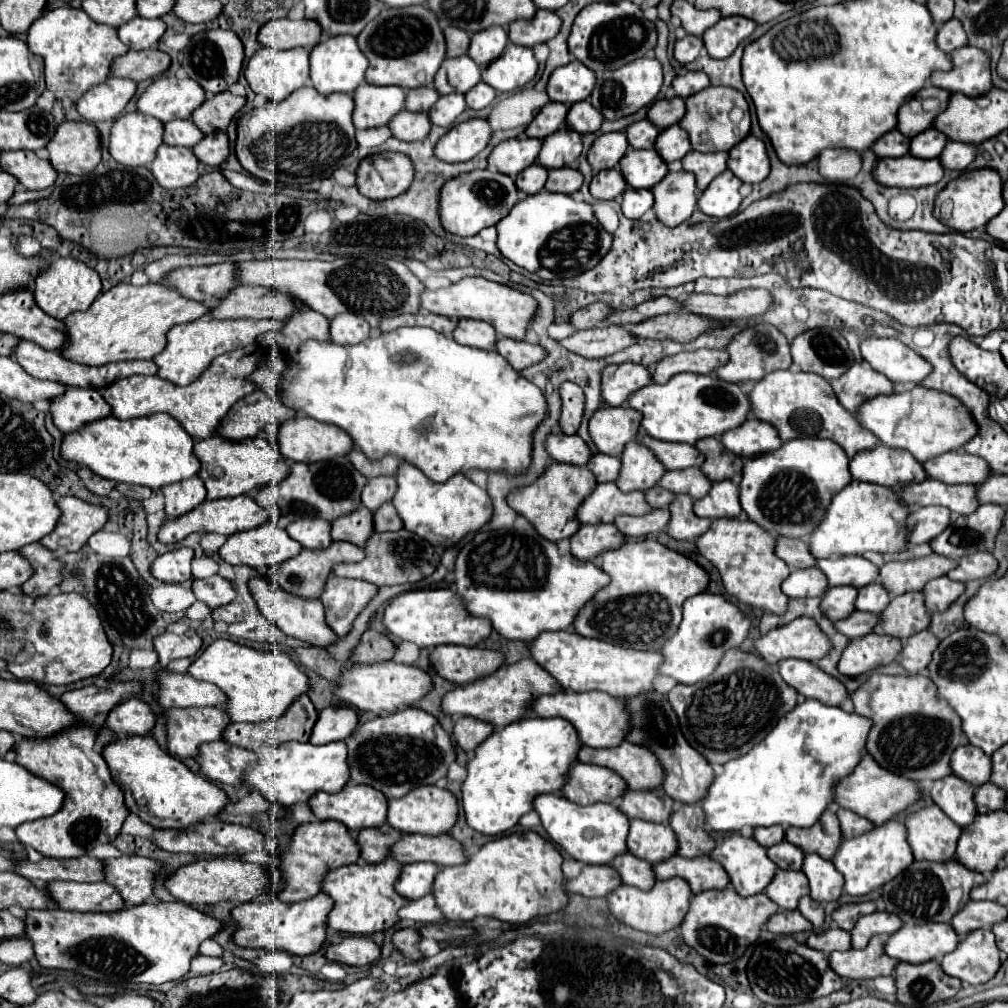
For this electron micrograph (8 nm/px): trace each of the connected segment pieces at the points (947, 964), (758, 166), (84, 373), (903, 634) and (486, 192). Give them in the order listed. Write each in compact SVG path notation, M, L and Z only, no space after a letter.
M977 929L967 933L955 951L943 955L941 969L947 975L967 981L971 985L987 983L1001 967L1001 955L995 945L991 929Z
M747 135L729 151L727 167L743 183L759 183L769 175L769 157L765 151L765 143L755 135Z
M19 339L17 347L13 349L11 359L15 359L27 373L31 373L37 379L51 379L51 381L57 381L57 383L69 385L69 387L101 389L101 387L111 385L113 381L123 379L123 377L131 377L131 375L137 375L137 373L141 373L141 375L155 375L157 373L155 371L157 365L153 361L121 361L121 363L109 363L109 365L103 365L103 367L85 367L85 365L79 365L79 363L71 363L67 359L61 359L57 351L45 351L37 343L25 341L25 339Z
M905 593L891 599L887 609L879 615L873 633L907 639L913 633L927 629L927 625L929 625L929 613L923 605L923 595Z
M483 169L473 173L463 173L461 177L455 177L453 181L445 183L445 189L441 189L441 223L445 225L445 231L461 237L477 235L481 229L497 225L513 205L519 201L519 189L515 181L509 175L503 175L499 171Z

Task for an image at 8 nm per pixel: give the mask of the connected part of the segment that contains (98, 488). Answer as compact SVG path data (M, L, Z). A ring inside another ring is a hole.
M81 467L77 473L79 473L79 479L83 481L83 485L85 485L91 493L95 493L95 495L107 497L107 495L113 491L113 487L115 487L115 483L113 483L113 481L103 479L103 477L99 477L99 475L91 473L89 469L83 469L83 467Z

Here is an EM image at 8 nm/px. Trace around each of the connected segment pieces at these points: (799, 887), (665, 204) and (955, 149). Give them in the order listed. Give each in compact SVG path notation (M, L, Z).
M779 869L773 881L767 885L765 895L769 895L781 909L795 909L797 901L809 893L803 871Z
M677 171L669 173L661 185L655 185L653 189L657 219L665 223L667 227L677 227L683 221L687 221L695 207L697 207L697 187L693 173Z
M951 141L945 147L945 153L941 153L941 163L945 169L957 169L965 171L977 157L977 147L973 143L961 143L961 141Z

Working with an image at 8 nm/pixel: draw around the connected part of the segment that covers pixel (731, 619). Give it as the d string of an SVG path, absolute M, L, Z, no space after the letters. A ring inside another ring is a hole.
M699 593L685 601L685 613L681 619L679 629L671 639L665 641L661 647L663 663L661 663L661 675L669 675L677 679L677 683L695 685L701 679L705 679L713 669L717 667L719 659L727 649L739 647L743 639L749 633L749 619L733 605L731 601L723 599L721 595L713 593Z

